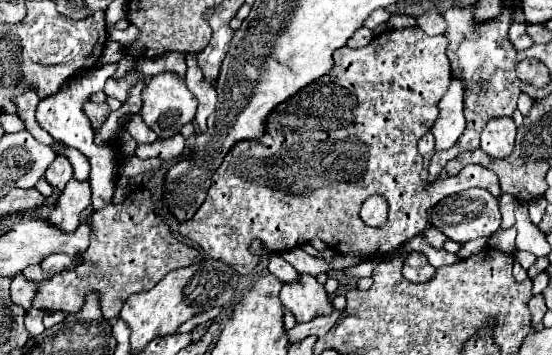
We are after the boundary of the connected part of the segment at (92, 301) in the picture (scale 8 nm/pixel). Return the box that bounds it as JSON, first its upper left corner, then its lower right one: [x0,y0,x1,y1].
[67,292,101,323]

